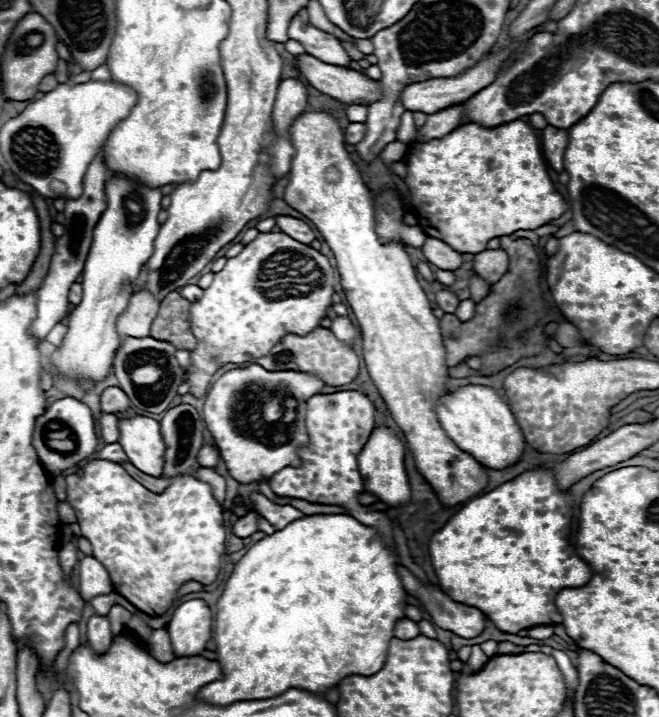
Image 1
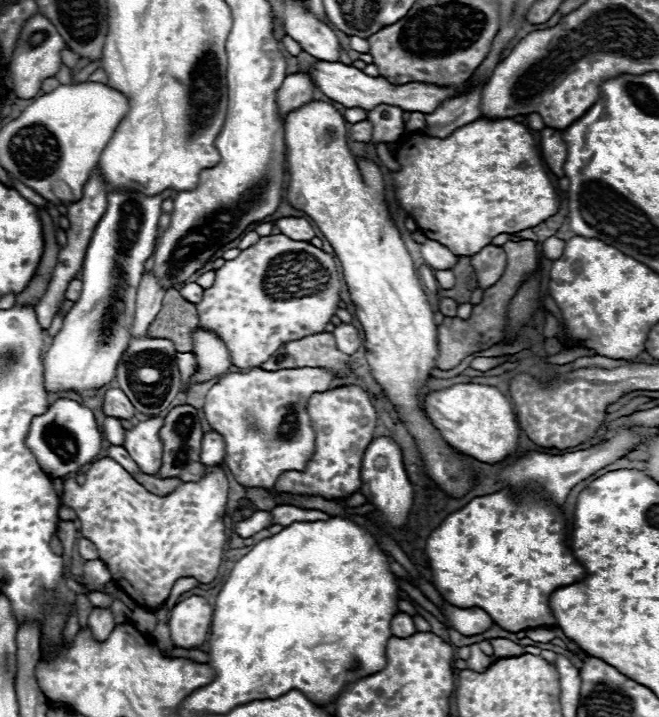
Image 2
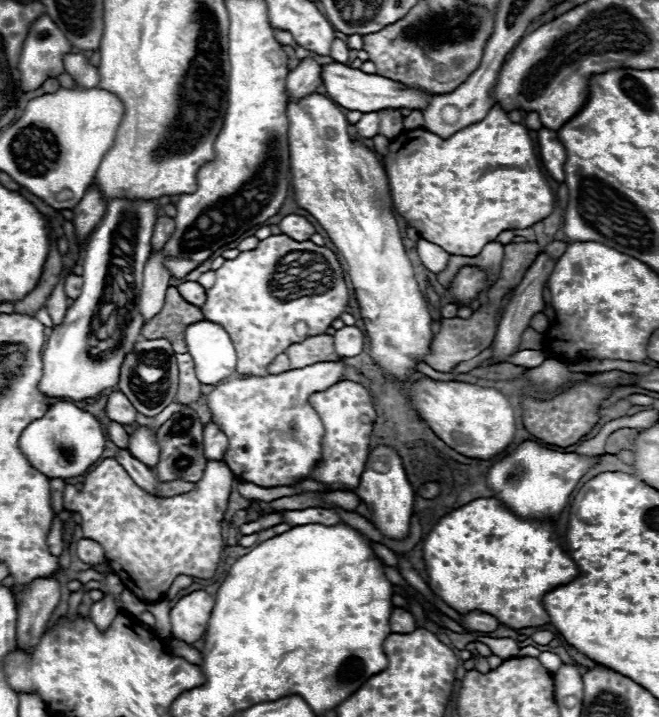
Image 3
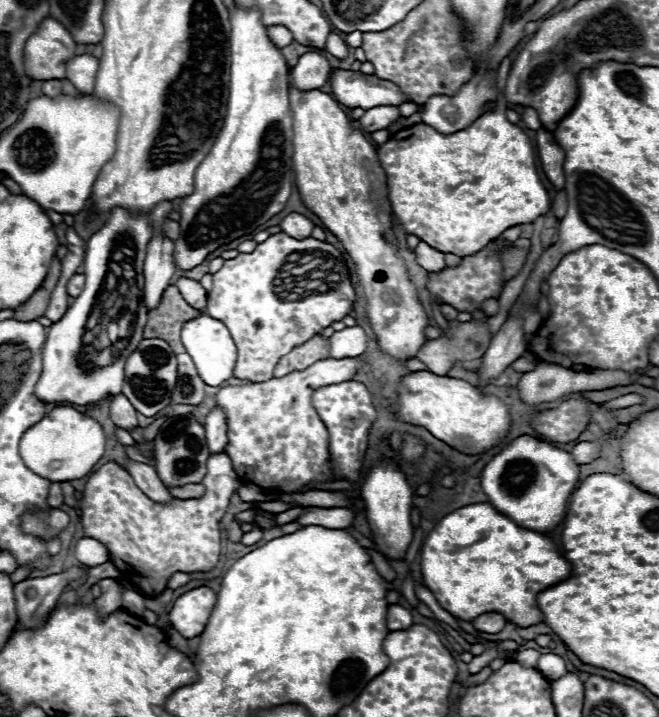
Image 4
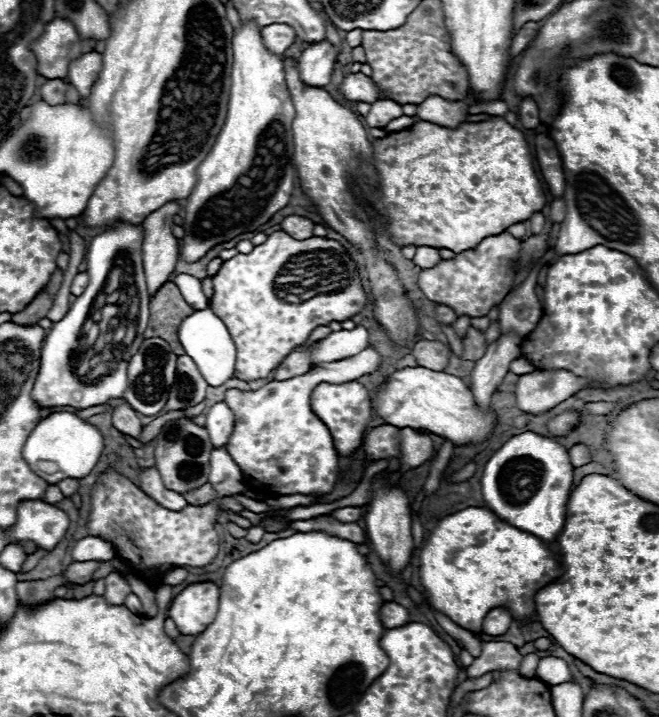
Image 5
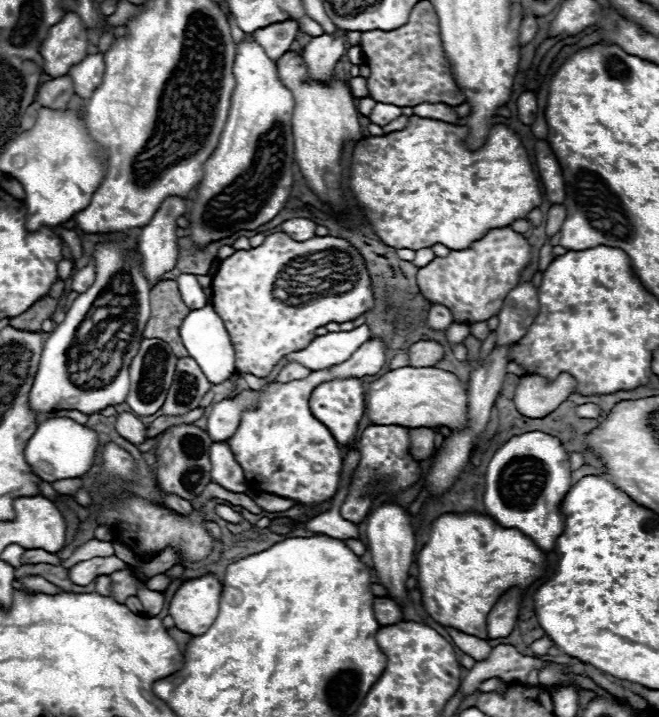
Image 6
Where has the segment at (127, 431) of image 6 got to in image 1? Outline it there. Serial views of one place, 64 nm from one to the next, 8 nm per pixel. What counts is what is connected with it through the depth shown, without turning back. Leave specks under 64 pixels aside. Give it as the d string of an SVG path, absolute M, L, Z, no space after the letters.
M110 386L102 392L100 406L102 406L102 412L106 412L106 414L118 414L118 412L124 414L130 408L130 400L120 388Z

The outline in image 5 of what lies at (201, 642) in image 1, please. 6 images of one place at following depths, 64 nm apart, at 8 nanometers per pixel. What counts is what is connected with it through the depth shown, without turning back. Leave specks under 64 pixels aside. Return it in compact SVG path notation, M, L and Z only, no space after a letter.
M196 582L186 586L170 604L168 616L182 634L198 636L208 628L218 612L220 588L214 582Z

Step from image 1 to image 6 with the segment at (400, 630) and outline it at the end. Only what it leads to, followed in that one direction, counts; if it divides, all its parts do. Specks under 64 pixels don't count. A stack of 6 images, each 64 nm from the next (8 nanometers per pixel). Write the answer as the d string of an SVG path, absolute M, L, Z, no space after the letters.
M374 598L374 616L378 620L378 624L382 626L390 626L390 624L398 624L402 620L402 612L400 606L390 602L390 598Z

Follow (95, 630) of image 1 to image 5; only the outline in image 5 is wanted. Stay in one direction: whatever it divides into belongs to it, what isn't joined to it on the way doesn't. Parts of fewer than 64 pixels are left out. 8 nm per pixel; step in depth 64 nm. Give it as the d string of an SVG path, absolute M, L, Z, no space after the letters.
M112 572L104 580L106 580L106 594L104 594L106 602L108 604L124 604L124 598L132 592L126 578L122 578L122 574L118 574L118 572Z

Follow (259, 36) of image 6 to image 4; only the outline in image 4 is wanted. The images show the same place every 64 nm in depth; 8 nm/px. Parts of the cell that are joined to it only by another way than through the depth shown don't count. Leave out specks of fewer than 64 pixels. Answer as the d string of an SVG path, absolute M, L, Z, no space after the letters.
M268 26L268 38L270 38L270 42L276 46L276 48L284 48L284 46L288 46L288 44L292 44L294 42L294 38L292 38L292 32L286 28L286 26Z

